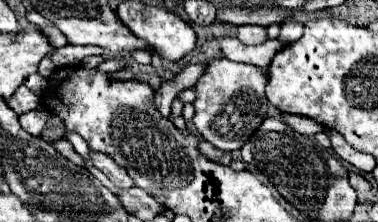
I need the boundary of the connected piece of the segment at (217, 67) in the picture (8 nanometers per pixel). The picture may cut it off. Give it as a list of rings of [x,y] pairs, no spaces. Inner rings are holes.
[[[226,57],[212,59],[202,79],[194,85],[198,93],[194,101],[196,115],[192,119],[196,133],[222,151],[238,151],[248,141],[248,137],[260,127],[264,117],[268,117],[268,99],[264,93],[264,85],[266,75],[260,67],[234,63]],[[228,103],[230,109],[224,109],[224,105]]]

